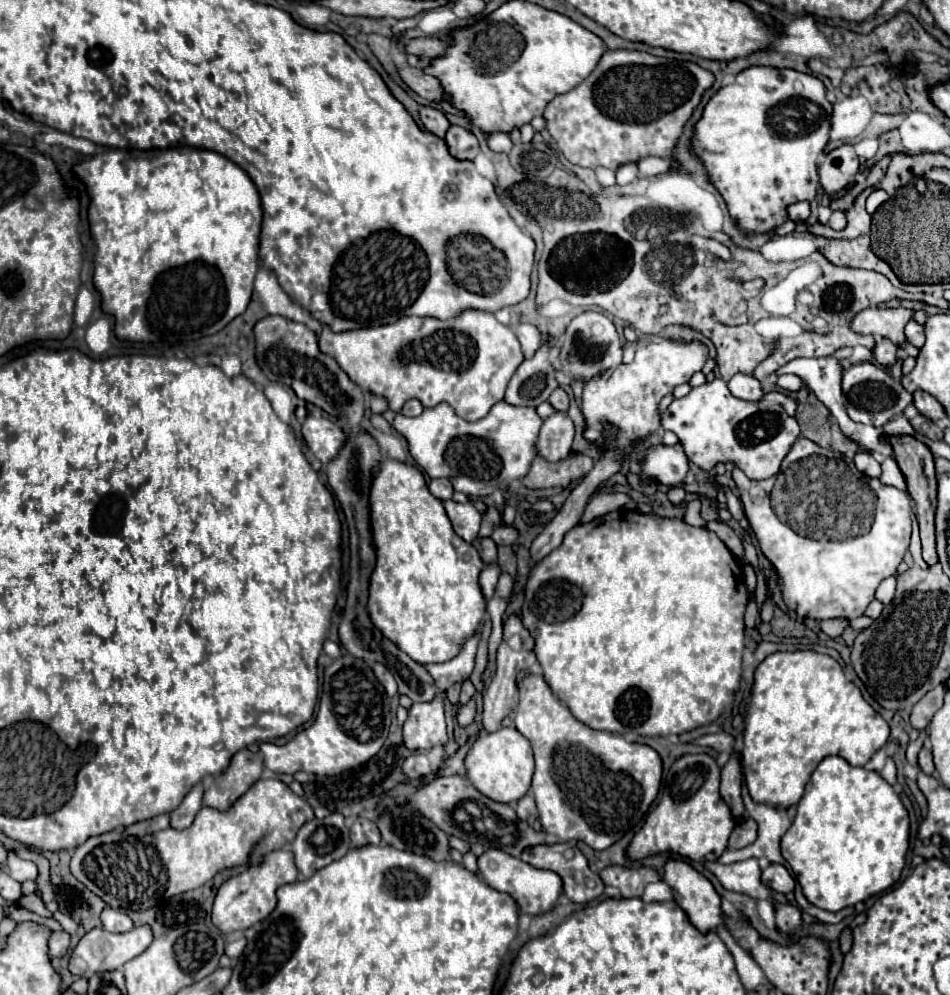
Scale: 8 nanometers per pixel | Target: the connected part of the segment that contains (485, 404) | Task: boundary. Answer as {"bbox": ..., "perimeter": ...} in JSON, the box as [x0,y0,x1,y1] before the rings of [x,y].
{"bbox":[319,309,525,421],"perimeter":[[[467,309],[459,317],[451,317],[447,321],[433,317],[403,317],[391,325],[343,333],[333,333],[329,327],[323,327],[319,335],[319,349],[325,355],[333,357],[349,375],[349,379],[357,383],[367,395],[385,397],[389,409],[395,413],[399,413],[409,399],[419,399],[425,409],[437,407],[439,403],[449,403],[453,411],[465,421],[483,419],[489,409],[503,399],[507,383],[515,375],[517,367],[525,361],[515,331],[511,327],[501,325],[493,317],[493,313],[473,309]]]}

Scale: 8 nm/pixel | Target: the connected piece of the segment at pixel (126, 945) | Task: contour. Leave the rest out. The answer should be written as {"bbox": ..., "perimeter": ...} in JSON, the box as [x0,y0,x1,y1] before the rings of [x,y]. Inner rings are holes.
{"bbox":[69,925,153,979],"perimeter":[[[147,925],[133,927],[127,933],[109,933],[103,929],[91,929],[73,949],[71,959],[69,959],[69,971],[85,979],[91,979],[93,975],[101,975],[105,971],[115,971],[121,965],[125,965],[129,959],[135,959],[137,955],[141,955],[149,947],[151,941],[153,941],[153,933]]]}

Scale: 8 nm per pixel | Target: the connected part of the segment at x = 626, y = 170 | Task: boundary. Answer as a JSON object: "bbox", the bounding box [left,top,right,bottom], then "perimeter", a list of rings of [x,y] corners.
{"bbox":[617,163,639,185],"perimeter":[[[625,163],[617,169],[617,183],[619,185],[629,185],[633,183],[635,179],[639,177],[639,171],[637,171],[637,165],[635,163]]]}

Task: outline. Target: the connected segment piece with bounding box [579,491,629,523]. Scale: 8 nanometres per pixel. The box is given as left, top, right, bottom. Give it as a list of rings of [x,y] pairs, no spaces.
[[[601,491],[601,493],[597,493],[597,495],[593,495],[589,499],[589,503],[587,503],[587,507],[585,507],[583,517],[581,517],[579,523],[589,523],[589,521],[593,521],[593,519],[597,519],[597,517],[609,513],[609,511],[615,511],[615,509],[627,505],[627,503],[629,503],[627,495],[621,495],[621,493],[613,495],[613,493]]]

